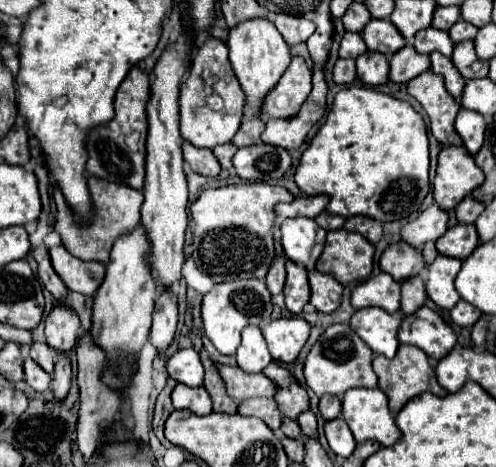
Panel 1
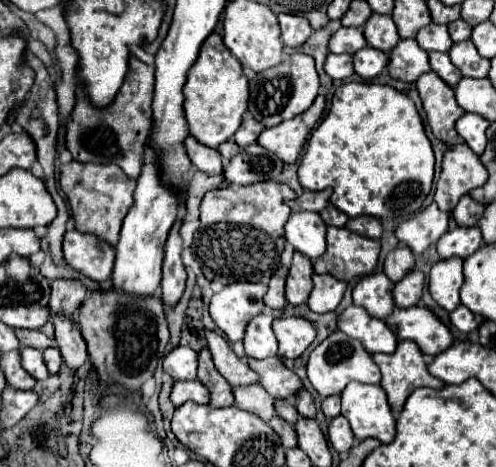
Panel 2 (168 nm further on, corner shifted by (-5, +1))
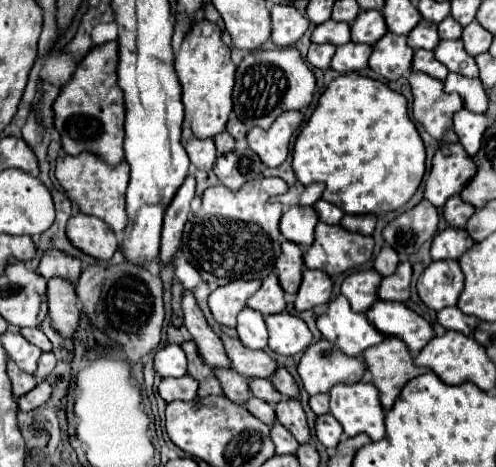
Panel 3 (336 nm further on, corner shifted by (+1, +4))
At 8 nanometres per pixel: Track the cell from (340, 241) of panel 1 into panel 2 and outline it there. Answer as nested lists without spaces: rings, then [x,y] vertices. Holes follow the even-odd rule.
[[[328,226],[326,234],[326,252],[322,254],[324,264],[314,264],[316,274],[332,274],[338,280],[352,280],[358,276],[366,276],[378,264],[380,240],[364,238],[360,234],[350,232],[348,228]]]

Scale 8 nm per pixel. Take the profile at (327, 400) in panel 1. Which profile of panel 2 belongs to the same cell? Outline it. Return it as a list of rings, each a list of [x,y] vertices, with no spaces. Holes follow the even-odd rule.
[[[328,396],[322,402],[322,412],[326,418],[334,418],[340,414],[340,396]]]

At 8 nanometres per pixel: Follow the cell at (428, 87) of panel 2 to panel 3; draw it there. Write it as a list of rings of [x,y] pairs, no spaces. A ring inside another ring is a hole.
[[[420,71],[410,73],[410,87],[414,95],[414,119],[422,123],[434,139],[456,143],[458,139],[452,129],[452,115],[462,109],[460,95],[444,93],[442,81]]]

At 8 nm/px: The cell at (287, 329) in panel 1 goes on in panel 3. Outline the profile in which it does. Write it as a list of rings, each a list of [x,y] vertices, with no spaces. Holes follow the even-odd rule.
[[[290,313],[268,315],[266,325],[270,333],[268,347],[278,355],[296,355],[304,351],[312,341],[308,325],[296,315]]]

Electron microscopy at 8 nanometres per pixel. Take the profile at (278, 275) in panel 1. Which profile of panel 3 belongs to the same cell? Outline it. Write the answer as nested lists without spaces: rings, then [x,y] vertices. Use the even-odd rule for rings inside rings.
[[[270,273],[262,287],[248,299],[248,307],[256,309],[256,311],[262,311],[262,315],[270,315],[270,313],[282,313],[284,307],[286,307],[286,301],[284,301],[284,291],[278,283],[278,277],[276,273]]]

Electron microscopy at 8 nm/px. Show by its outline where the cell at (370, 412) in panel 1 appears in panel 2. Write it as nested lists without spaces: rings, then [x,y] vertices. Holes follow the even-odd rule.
[[[350,382],[342,390],[342,416],[350,422],[352,432],[358,440],[366,438],[378,438],[382,444],[388,444],[394,440],[396,434],[396,420],[390,412],[390,406],[386,402],[386,392],[380,384],[358,384]]]

